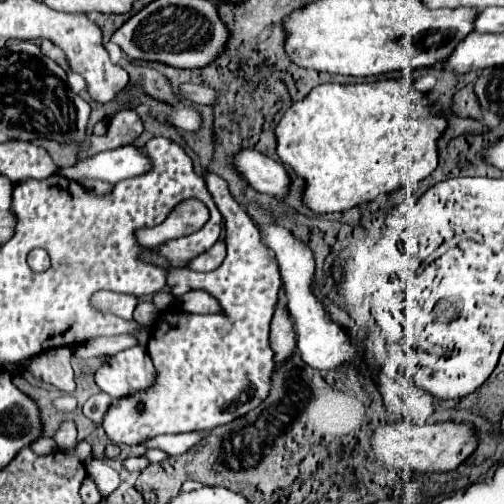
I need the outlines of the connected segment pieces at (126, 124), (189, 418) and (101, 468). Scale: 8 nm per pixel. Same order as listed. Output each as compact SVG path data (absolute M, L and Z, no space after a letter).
M123 109L113 116L108 123L108 132L104 136L93 135L87 139L87 149L79 157L97 153L99 149L115 149L121 145L133 143L143 131L143 121L135 109Z
M207 173L205 181L225 219L227 257L223 265L211 273L195 273L191 269L173 269L167 259L147 251L141 255L145 261L167 269L167 285L173 297L201 289L213 295L223 311L199 315L175 307L159 315L149 337L149 355L157 371L153 385L141 393L135 391L127 397L113 399L105 413L105 433L115 443L139 445L163 433L211 431L243 417L269 395L271 375L275 371L269 331L281 289L281 275L261 243L259 229L247 211L229 195L225 181L213 173Z
M91 459L91 461L85 465L85 469L87 469L87 473L95 479L97 487L99 487L101 493L103 493L103 499L105 499L109 493L113 493L113 489L117 489L117 485L121 483L117 471L113 471L113 469L111 469L107 463L103 463L101 459Z

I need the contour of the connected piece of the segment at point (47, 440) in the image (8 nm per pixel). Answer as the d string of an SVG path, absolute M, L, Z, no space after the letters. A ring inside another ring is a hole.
M41 437L41 439L35 439L33 445L29 445L29 449L37 455L47 455L47 453L55 451L55 441L51 437Z

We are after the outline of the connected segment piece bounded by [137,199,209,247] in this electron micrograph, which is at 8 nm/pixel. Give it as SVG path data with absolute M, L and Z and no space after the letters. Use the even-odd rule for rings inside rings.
M187 199L187 201L181 201L167 215L167 219L163 223L159 223L157 227L151 227L151 229L143 229L137 235L137 239L145 247L155 247L169 239L177 239L177 237L191 235L191 233L199 231L207 219L209 219L207 207L197 199Z

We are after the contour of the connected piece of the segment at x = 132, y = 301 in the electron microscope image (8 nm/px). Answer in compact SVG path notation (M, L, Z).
M97 291L91 297L91 303L103 311L103 313L115 313L123 319L131 319L135 305L139 299L133 295L125 295L125 293L111 293L111 291Z

